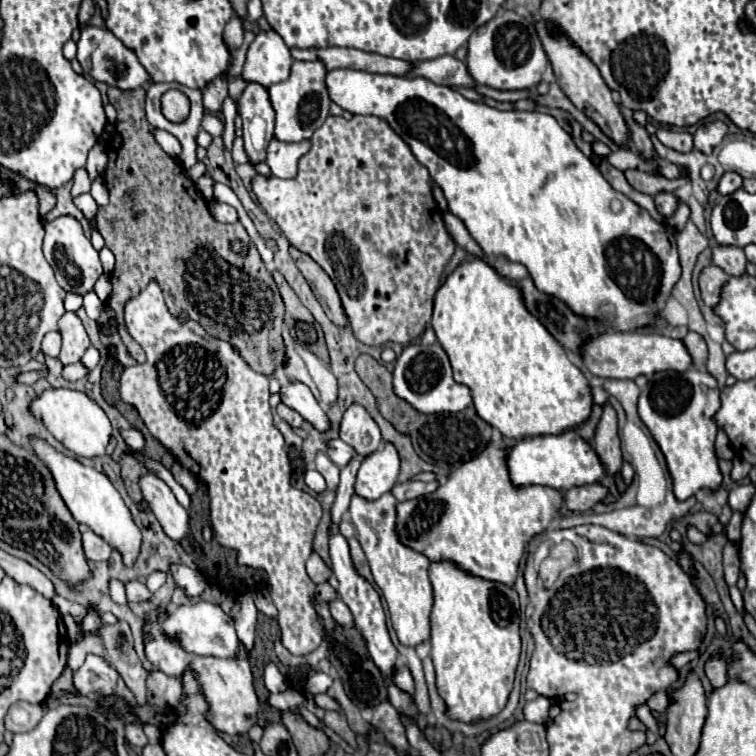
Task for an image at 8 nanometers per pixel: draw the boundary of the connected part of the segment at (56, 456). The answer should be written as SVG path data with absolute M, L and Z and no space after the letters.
M40 438L32 440L32 448L34 448L36 456L50 468L50 472L54 476L54 482L56 482L56 488L58 488L62 500L66 502L68 510L76 518L76 522L88 524L100 538L104 538L114 550L120 552L124 566L132 568L136 564L136 556L140 552L142 534L140 534L140 528L136 526L128 506L124 504L122 496L114 488L114 484L102 472L98 472L90 466L84 466L84 464L80 464L78 460L74 460L70 456L64 456L60 452L56 452L52 446L48 446Z

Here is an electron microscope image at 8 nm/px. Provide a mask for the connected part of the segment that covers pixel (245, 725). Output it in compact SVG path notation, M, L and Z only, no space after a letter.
M196 656L190 668L200 674L200 686L210 704L208 720L216 730L224 734L246 734L258 722L260 700L256 696L250 664L246 658L224 660L214 656Z

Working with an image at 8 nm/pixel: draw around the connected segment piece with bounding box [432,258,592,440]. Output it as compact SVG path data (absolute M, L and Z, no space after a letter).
M482 258L460 262L436 290L432 328L450 358L454 380L472 390L478 416L496 426L504 438L514 440L524 436L558 434L566 428L574 428L590 416L592 394L586 376L570 362L566 350L552 338L544 324L528 312L520 286L500 276Z

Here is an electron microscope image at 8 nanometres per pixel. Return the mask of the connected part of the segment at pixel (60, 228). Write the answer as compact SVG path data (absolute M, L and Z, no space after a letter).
M58 216L56 220L46 224L46 236L44 236L44 246L42 246L44 258L56 272L56 280L62 288L86 294L88 290L94 288L94 282L102 274L102 264L98 258L98 252L94 250L92 242L84 236L82 224L74 216Z

